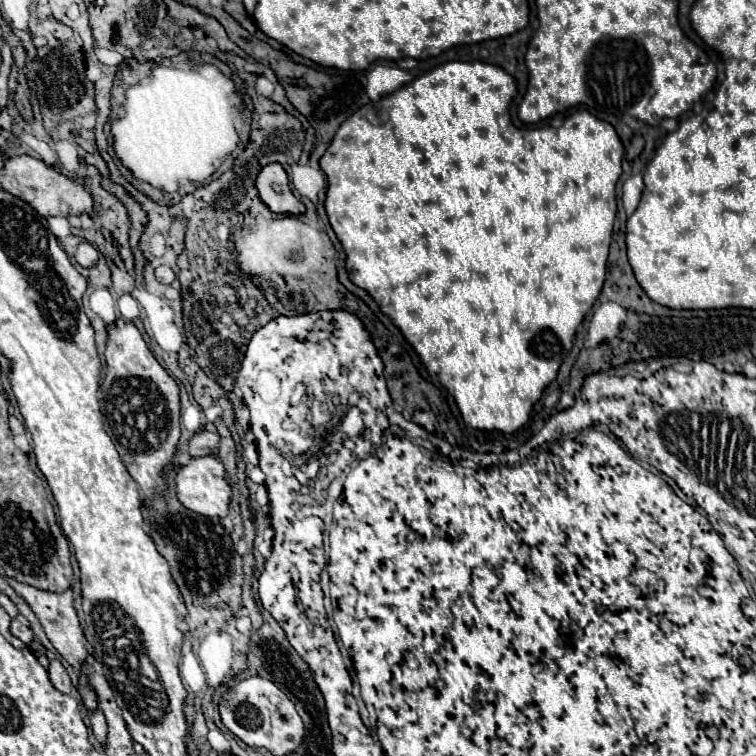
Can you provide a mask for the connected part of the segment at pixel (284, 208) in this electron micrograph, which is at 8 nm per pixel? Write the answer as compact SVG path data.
M270 163L262 167L260 175L256 177L256 189L270 211L284 215L304 213L304 205L292 195L288 175L280 163Z

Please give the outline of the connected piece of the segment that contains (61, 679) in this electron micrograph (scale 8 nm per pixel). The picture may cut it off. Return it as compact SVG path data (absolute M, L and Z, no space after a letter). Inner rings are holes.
M50 661L50 665L48 665L48 675L50 675L50 681L52 681L52 685L58 689L58 691L62 691L62 693L70 693L74 687L72 687L72 683L70 683L70 677L68 677L68 673L66 673L66 669L62 667L62 663L60 661Z

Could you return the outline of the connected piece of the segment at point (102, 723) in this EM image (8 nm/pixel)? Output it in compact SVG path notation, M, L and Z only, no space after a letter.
M100 709L88 711L88 725L90 725L94 737L104 745L104 741L106 741L106 719L104 719L104 713Z

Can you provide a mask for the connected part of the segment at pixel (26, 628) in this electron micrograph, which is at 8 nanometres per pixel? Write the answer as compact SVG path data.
M18 615L18 617L12 619L10 631L12 631L14 637L18 637L26 645L30 645L34 641L34 631L32 631L32 627L30 627L30 623L28 623L28 619L24 615Z

